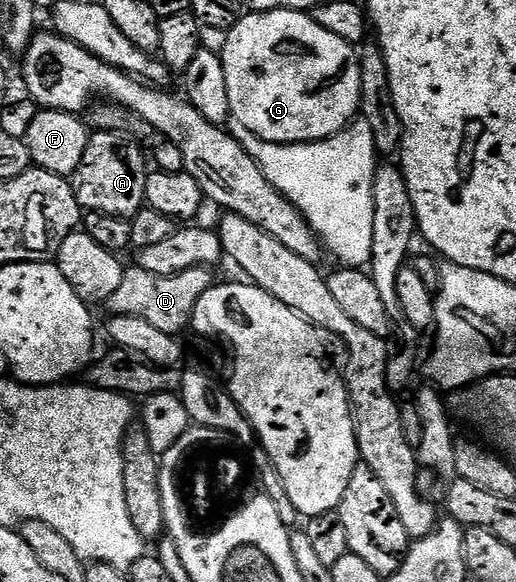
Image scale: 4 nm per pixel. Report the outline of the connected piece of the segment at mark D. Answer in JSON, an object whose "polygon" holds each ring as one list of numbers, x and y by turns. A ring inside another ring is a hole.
{"polygon":[[138,265,126,268,121,277,121,285,113,292,105,304,112,316,141,317,141,321,149,321,149,325,157,325,161,333,178,336,179,331,189,327,191,315,195,312,197,301,213,285,210,270,207,267,190,267,176,275,158,275,141,269]]}

